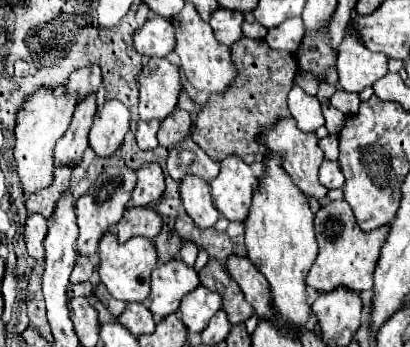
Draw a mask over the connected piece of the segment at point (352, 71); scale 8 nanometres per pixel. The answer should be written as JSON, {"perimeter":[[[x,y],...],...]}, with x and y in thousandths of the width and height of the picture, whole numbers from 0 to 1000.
{"perimeter":[[[849,86],[829,127],[820,196],[824,242],[844,265],[883,265],[893,248],[907,248],[946,207],[946,161],[898,150],[898,138],[878,133],[859,86]]]}

